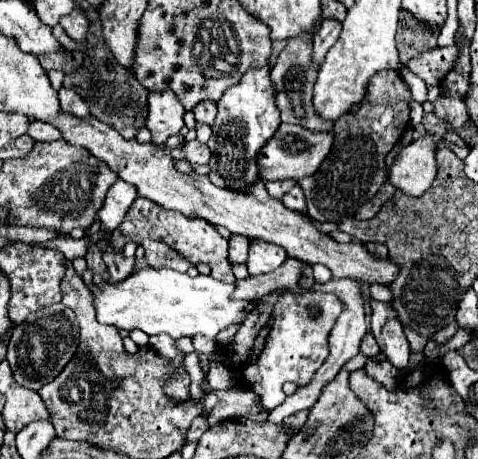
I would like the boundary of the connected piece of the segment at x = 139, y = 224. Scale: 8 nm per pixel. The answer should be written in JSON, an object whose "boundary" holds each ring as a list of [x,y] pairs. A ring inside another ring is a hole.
{"boundary":[[[137,197],[135,203],[131,205],[131,209],[127,211],[125,221],[113,231],[111,247],[113,247],[115,253],[121,253],[123,247],[129,241],[141,245],[143,239],[153,239],[153,241],[161,241],[161,243],[169,245],[179,255],[183,255],[189,263],[207,263],[211,267],[211,275],[215,279],[221,279],[225,283],[235,283],[237,281],[235,275],[233,275],[233,267],[227,259],[227,239],[223,239],[215,231],[215,227],[201,217],[195,217],[195,215],[187,217],[179,211],[167,211],[167,209],[159,207],[157,203],[151,203],[149,199]]]}

